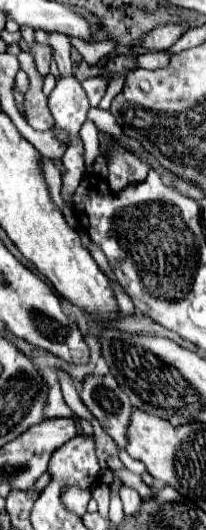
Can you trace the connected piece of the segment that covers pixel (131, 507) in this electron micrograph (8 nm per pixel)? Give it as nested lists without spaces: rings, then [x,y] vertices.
[[[121,486],[121,490],[119,490],[119,496],[121,496],[121,500],[123,500],[123,508],[125,508],[125,514],[137,514],[139,512],[139,506],[141,506],[141,496],[133,490],[133,488],[129,488],[129,486]]]

